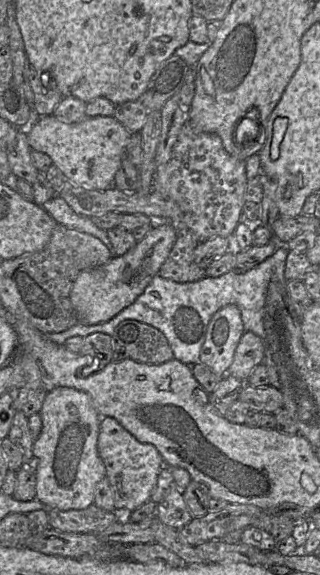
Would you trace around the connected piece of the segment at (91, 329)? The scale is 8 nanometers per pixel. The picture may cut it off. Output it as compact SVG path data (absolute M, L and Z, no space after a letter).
M278 242L278 247L271 257L242 274L230 271L219 277L204 277L195 282L184 283L178 283L157 274L134 303L109 321L95 325L78 323L63 332L49 333L45 336L59 345L63 345L68 338L73 336L86 337L96 332L111 336L122 321L133 319L161 331L172 349L174 359L186 365L195 365L200 362L200 351L212 316L226 305L233 304L239 308L245 331L253 332L262 340L265 338L263 315L268 285L273 275L277 276L279 282L286 284L284 270L289 251L286 246Z

